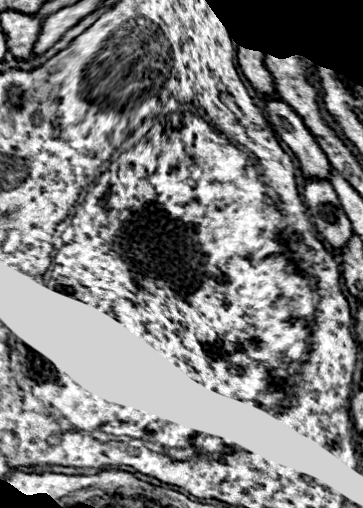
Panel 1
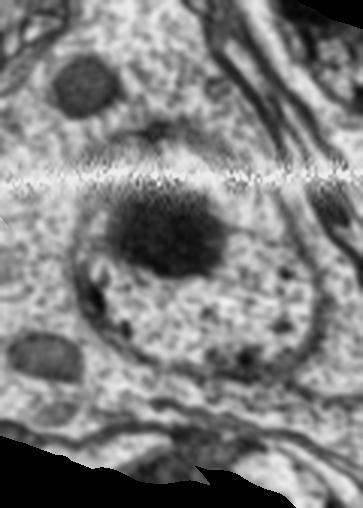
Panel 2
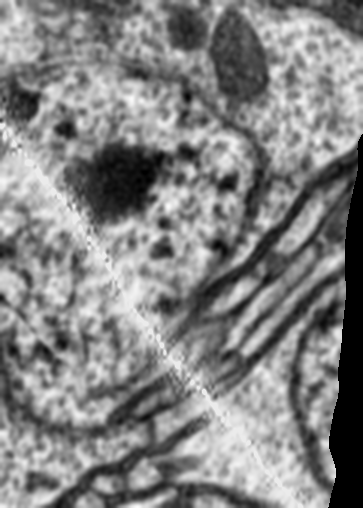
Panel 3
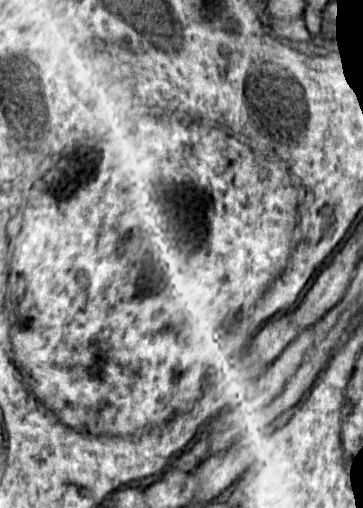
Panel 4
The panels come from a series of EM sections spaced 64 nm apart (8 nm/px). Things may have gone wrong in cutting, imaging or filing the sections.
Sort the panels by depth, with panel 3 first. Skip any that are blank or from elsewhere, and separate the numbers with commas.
3, 4, 1, 2

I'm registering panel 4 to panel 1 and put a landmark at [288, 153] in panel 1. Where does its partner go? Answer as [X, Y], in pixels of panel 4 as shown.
[296, 300]

